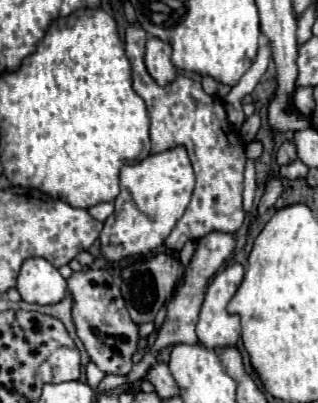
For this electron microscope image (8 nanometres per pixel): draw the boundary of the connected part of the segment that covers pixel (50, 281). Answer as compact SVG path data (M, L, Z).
M27 259L17 279L17 291L23 301L37 305L55 305L67 295L67 281L45 259Z

